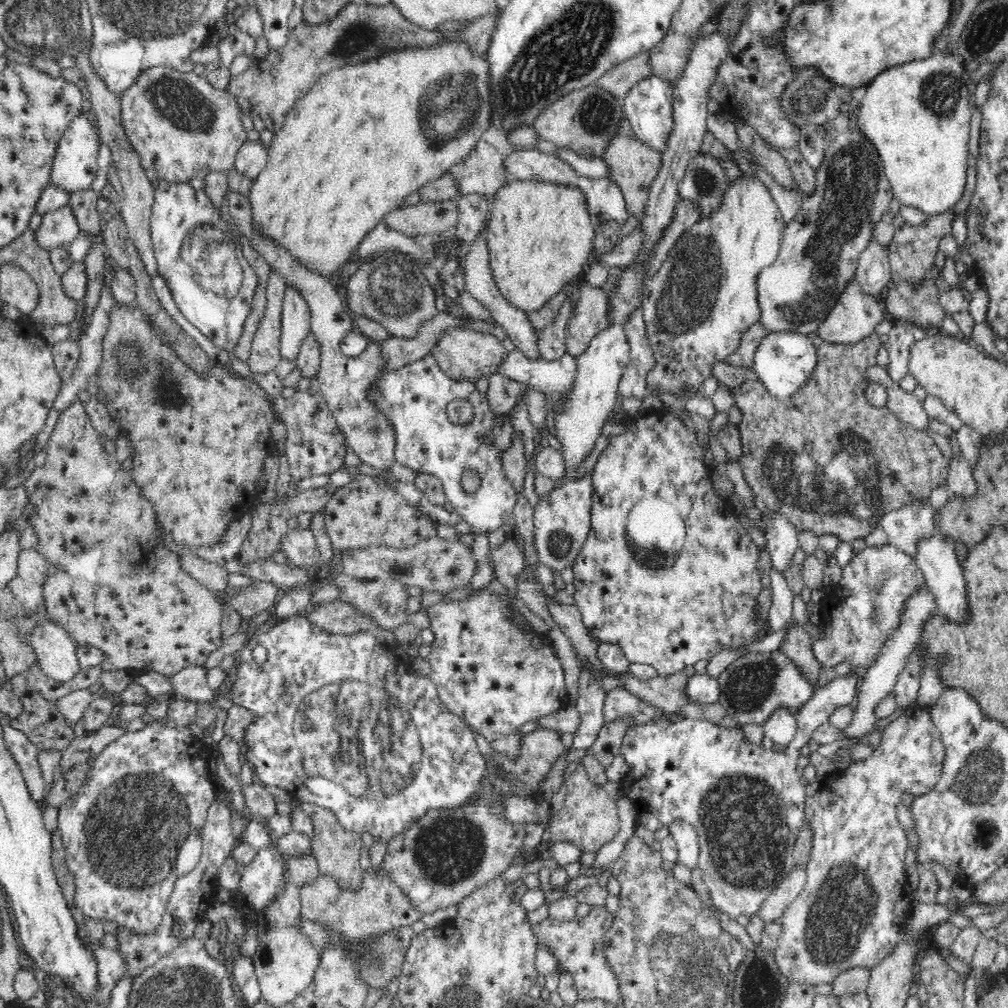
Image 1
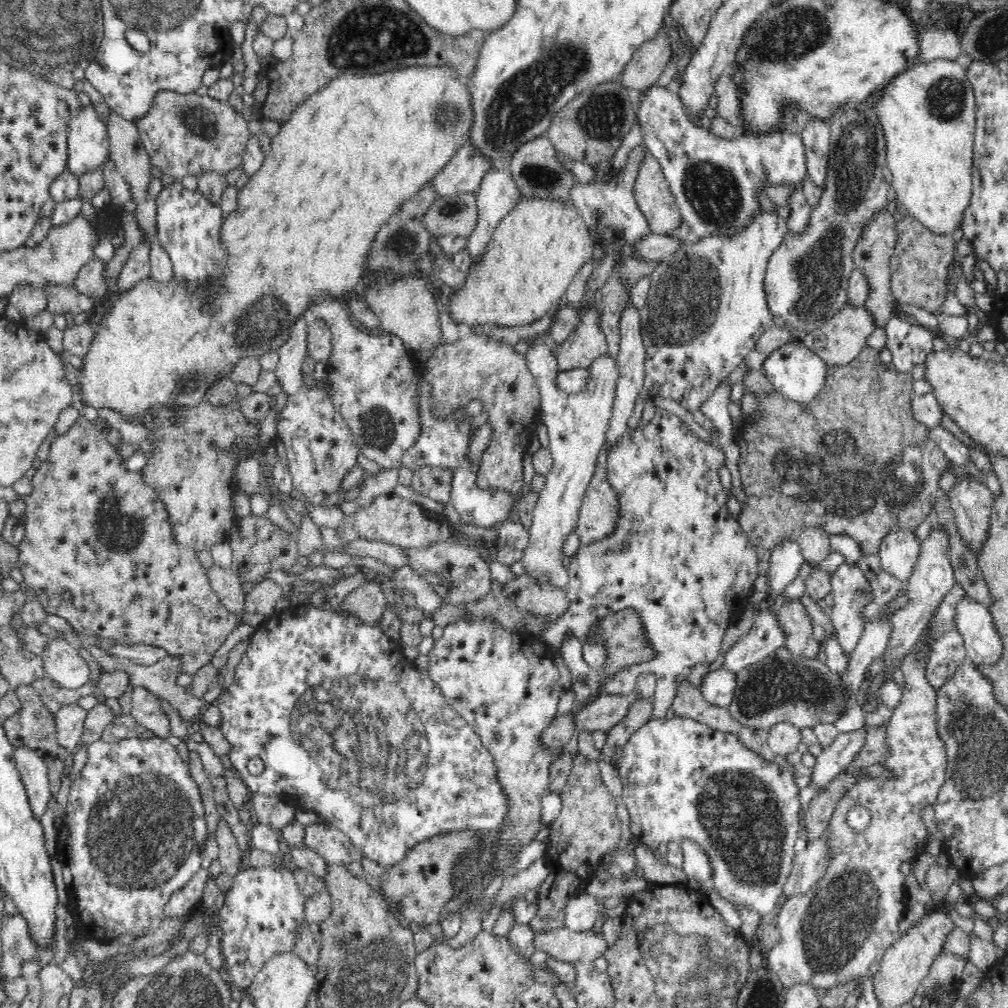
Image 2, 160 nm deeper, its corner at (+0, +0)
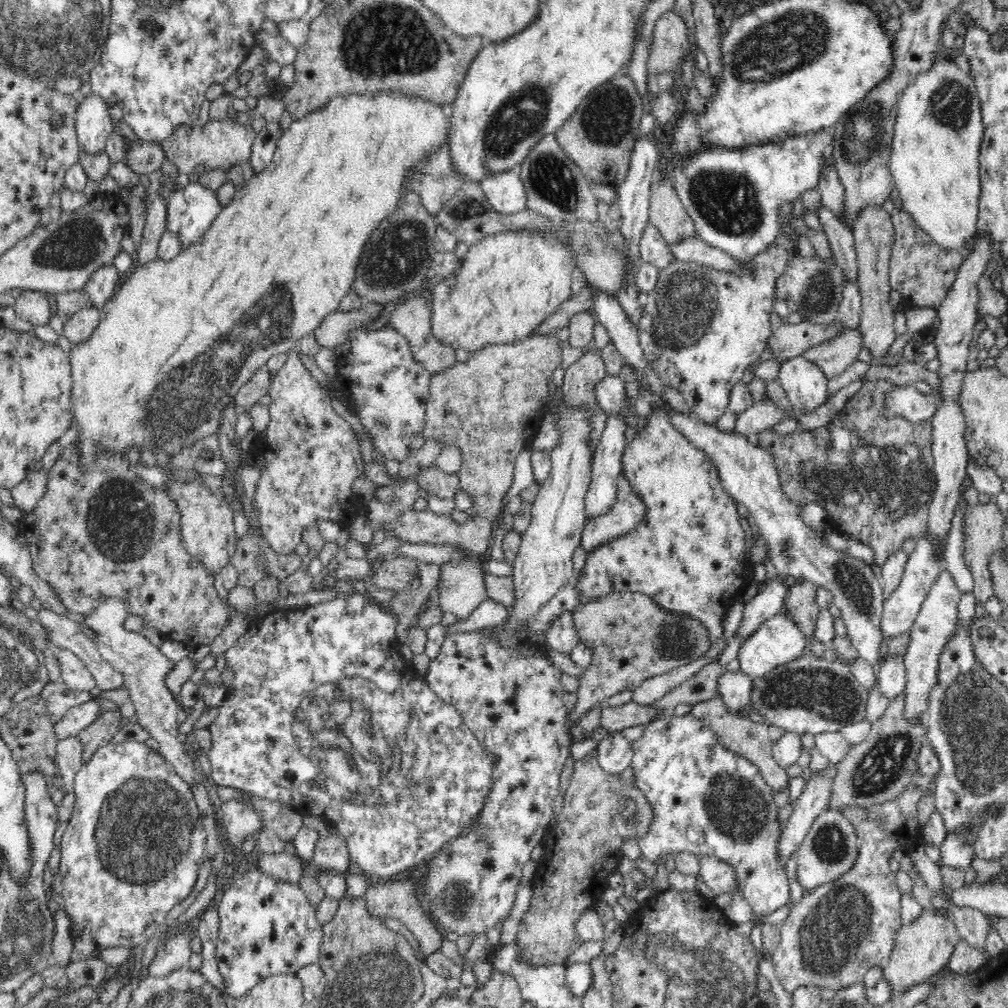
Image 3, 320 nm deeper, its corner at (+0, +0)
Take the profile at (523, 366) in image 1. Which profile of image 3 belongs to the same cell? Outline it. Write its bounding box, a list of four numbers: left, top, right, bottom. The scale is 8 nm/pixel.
[596,374,649,433]

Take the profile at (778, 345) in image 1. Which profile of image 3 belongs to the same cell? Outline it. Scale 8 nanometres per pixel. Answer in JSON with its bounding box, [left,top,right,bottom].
[778,356,827,414]

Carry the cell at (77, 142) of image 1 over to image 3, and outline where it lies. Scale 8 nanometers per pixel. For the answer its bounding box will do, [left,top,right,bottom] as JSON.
[75,93,117,154]

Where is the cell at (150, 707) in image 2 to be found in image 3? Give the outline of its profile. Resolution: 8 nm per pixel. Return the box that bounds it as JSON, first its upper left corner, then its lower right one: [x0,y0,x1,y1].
[85,597,205,788]

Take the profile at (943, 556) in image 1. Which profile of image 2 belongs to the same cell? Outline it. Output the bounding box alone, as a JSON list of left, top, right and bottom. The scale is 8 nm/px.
[954,595,1004,664]

